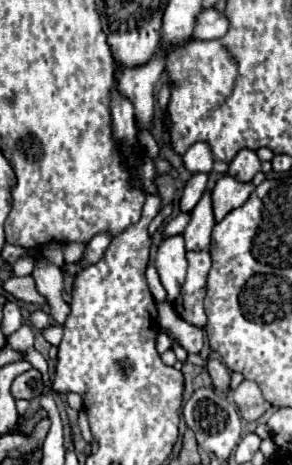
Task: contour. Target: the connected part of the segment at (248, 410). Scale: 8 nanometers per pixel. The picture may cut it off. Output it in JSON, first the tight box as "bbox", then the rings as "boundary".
{"bbox":[233,380,269,420],"boundary":[[[243,380],[239,384],[239,388],[233,392],[233,400],[235,400],[243,420],[257,420],[269,408],[269,404],[263,398],[259,386],[255,382],[251,382],[251,380]]]}

